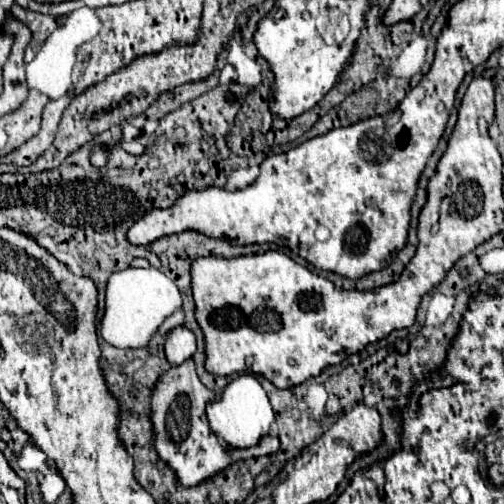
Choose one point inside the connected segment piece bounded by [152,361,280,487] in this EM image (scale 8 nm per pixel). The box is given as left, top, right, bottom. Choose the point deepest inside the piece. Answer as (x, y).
(183, 438)

